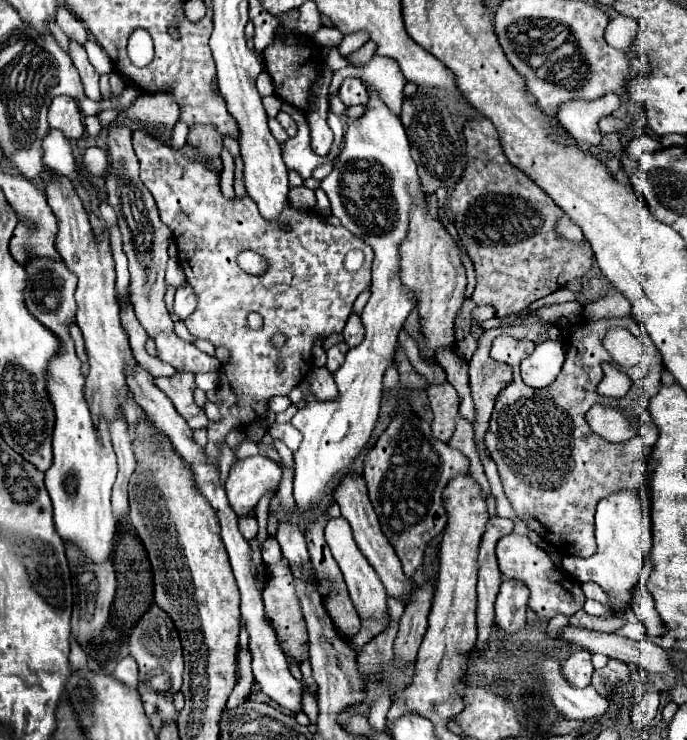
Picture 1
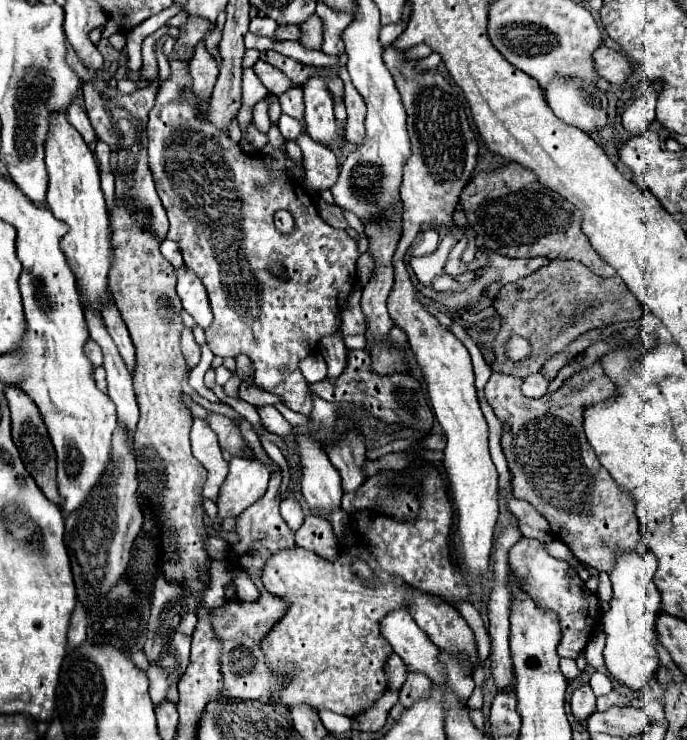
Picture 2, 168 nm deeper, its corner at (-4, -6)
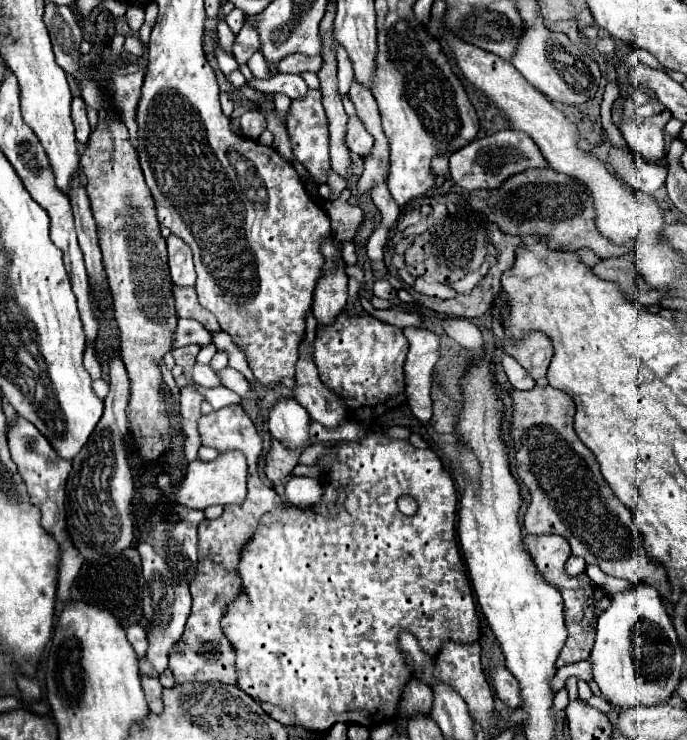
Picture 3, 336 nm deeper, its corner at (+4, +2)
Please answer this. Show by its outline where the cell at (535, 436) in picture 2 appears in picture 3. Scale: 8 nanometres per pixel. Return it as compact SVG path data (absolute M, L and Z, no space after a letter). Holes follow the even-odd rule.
M550 385L536 387L530 391L518 391L514 389L510 393L510 399L514 403L514 421L512 421L512 443L516 447L516 475L530 491L530 507L524 517L524 533L556 533L568 539L572 553L576 557L586 559L588 565L598 565L604 573L612 577L620 577L630 581L632 585L646 583L656 587L664 597L670 593L670 583L666 579L666 571L658 567L658 563L650 563L650 557L646 555L646 549L642 549L642 531L634 527L632 511L618 501L618 497L612 493L608 483L604 481L600 467L596 463L594 453L588 451L588 447L582 447L582 441L578 439L574 431L574 403L570 397Z

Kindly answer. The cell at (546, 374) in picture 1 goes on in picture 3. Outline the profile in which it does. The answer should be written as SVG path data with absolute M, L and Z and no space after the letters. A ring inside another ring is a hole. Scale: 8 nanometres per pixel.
M506 355L502 361L502 367L514 389L532 389L534 387L534 379L528 375L528 371L520 363L516 363L514 357Z

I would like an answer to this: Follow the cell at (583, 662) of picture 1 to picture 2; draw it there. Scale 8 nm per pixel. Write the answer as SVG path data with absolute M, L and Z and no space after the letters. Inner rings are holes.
M578 679L572 691L572 699L570 699L570 707L572 713L578 721L586 719L590 713L594 713L596 709L596 695L592 693L592 687L586 679Z

